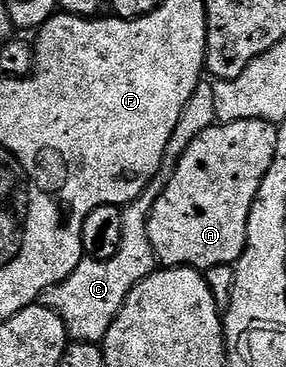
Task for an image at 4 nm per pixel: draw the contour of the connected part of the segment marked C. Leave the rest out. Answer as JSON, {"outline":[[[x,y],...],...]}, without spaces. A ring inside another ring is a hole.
{"outline":[[[204,77],[199,80],[197,89],[193,89],[193,97],[189,97],[189,102],[185,105],[185,110],[181,113],[181,121],[177,121],[177,129],[173,129],[173,137],[169,141],[169,145],[165,149],[165,157],[163,158],[163,167],[157,173],[157,177],[146,187],[141,193],[141,197],[137,197],[134,201],[126,204],[122,208],[123,212],[123,236],[121,237],[121,249],[117,249],[117,253],[108,259],[88,259],[83,258],[77,265],[77,269],[73,269],[71,276],[65,281],[61,281],[56,287],[50,287],[42,297],[42,306],[53,309],[61,317],[61,321],[65,321],[67,326],[67,334],[76,343],[98,343],[102,344],[103,338],[109,333],[109,325],[113,325],[113,321],[117,317],[117,313],[125,305],[125,301],[129,297],[129,293],[142,279],[148,279],[149,276],[157,269],[157,260],[155,250],[149,241],[149,229],[147,222],[151,216],[153,205],[157,201],[157,197],[161,197],[161,193],[165,189],[165,185],[171,180],[171,174],[175,172],[175,167],[179,163],[179,158],[185,153],[185,149],[189,149],[189,145],[193,141],[197,141],[197,137],[201,137],[201,133],[205,133],[205,129],[216,126],[217,123],[217,97],[215,96],[215,83],[210,78]]]}

